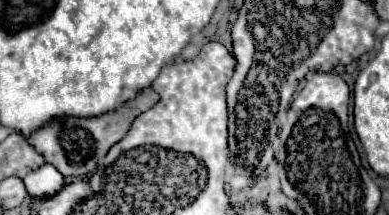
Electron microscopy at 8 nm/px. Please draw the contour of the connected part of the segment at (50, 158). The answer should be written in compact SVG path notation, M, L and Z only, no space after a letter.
M146 89L146 91L142 91L142 95L138 99L130 101L120 111L106 113L102 117L88 117L88 119L64 117L64 119L54 119L50 125L38 129L28 139L28 143L46 159L46 163L54 165L66 179L68 177L78 177L78 175L90 175L90 173L96 171L96 167L100 165L102 157L106 157L110 147L114 143L118 143L128 133L132 121L140 113L148 111L156 101L158 101L158 93L154 89Z

